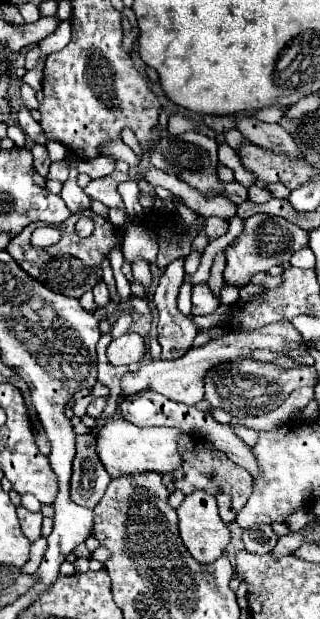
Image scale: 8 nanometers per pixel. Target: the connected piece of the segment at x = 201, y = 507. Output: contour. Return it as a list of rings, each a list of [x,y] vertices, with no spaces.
[[[193,492],[181,502],[181,506],[177,508],[177,516],[179,516],[179,536],[185,548],[191,552],[195,560],[199,560],[199,564],[213,564],[225,552],[231,540],[229,528],[217,512],[215,498],[207,492]]]

